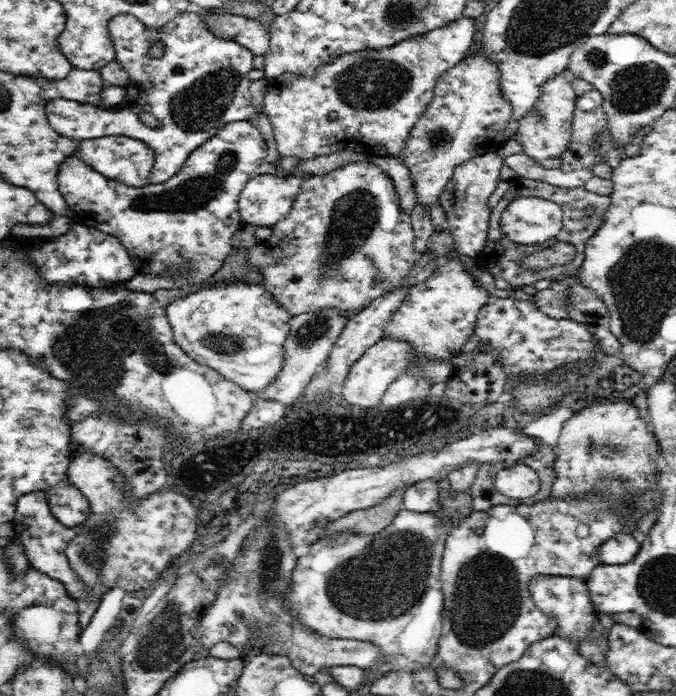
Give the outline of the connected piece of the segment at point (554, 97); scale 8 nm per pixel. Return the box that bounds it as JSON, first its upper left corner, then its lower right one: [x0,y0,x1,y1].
[511,68,577,163]

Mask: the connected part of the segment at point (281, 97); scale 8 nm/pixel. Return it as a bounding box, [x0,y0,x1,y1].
[263,17,476,160]

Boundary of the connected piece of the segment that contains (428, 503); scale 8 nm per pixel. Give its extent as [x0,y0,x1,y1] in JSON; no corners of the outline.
[403,480,445,512]

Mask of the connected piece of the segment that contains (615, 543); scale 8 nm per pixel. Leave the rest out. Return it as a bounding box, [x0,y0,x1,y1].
[599,531,641,565]

